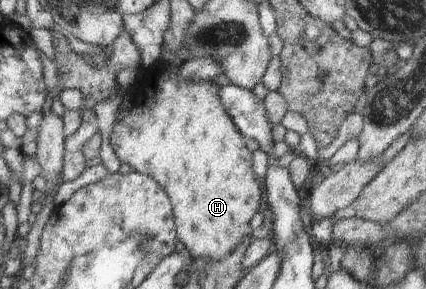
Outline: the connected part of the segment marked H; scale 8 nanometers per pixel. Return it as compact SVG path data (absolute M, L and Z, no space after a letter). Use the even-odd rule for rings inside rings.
M163 58L156 65L149 67L146 71L147 74L137 77L134 86L128 91L133 97L131 100L130 111L126 113L120 111L116 114L115 122L110 134L110 145L113 152L119 157L119 160L125 164L129 164L131 168L135 168L137 172L150 176L161 188L167 193L170 198L172 206L174 221L176 224L176 235L178 239L185 245L185 248L190 252L193 258L212 258L213 261L221 260L225 255L232 253L232 250L237 246L238 242L242 240L245 235L250 235L252 230L249 222L256 212L259 212L264 206L263 186L259 179L255 178L252 168L252 152L247 149L246 139L239 132L236 124L231 120L229 113L220 101L220 86L216 85L213 81L199 79L192 81L191 79L182 79L178 75L178 68L169 67L163 61Z

